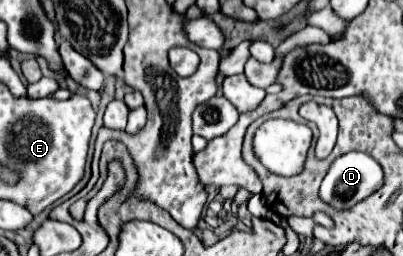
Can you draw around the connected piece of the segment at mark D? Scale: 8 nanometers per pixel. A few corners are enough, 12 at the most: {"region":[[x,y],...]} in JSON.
{"region":[[366,152],[336,158],[320,198],[350,208],[382,184]]}

